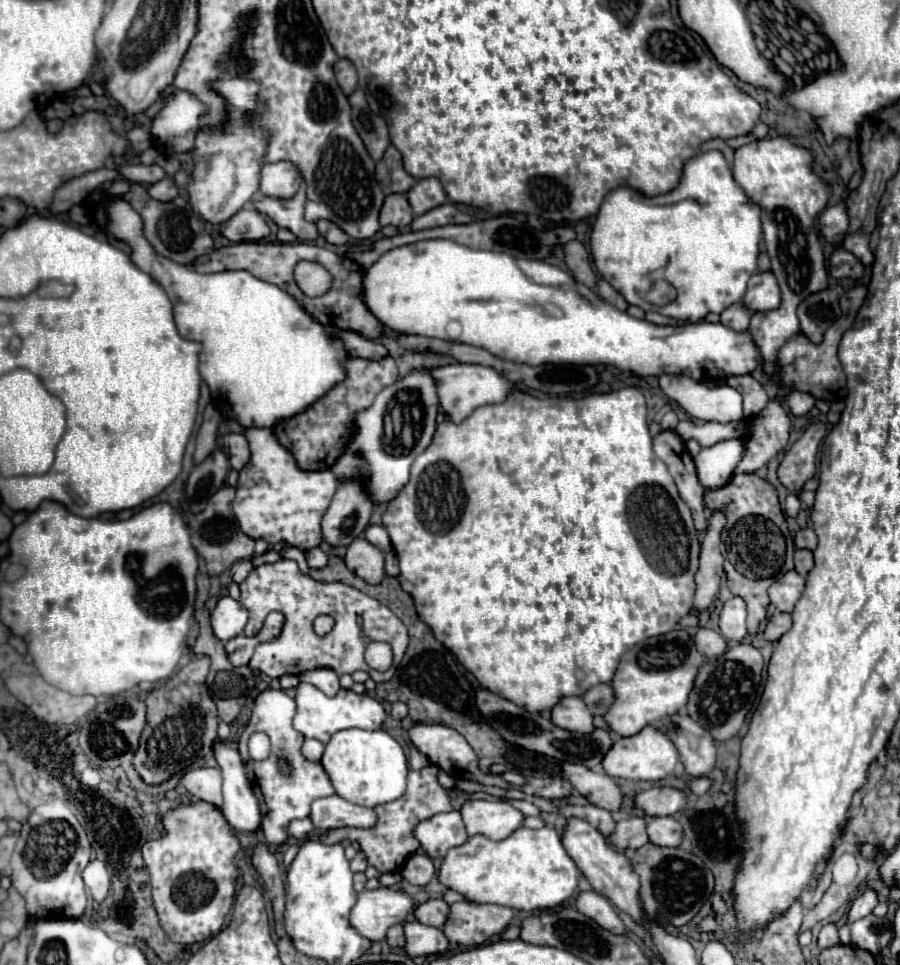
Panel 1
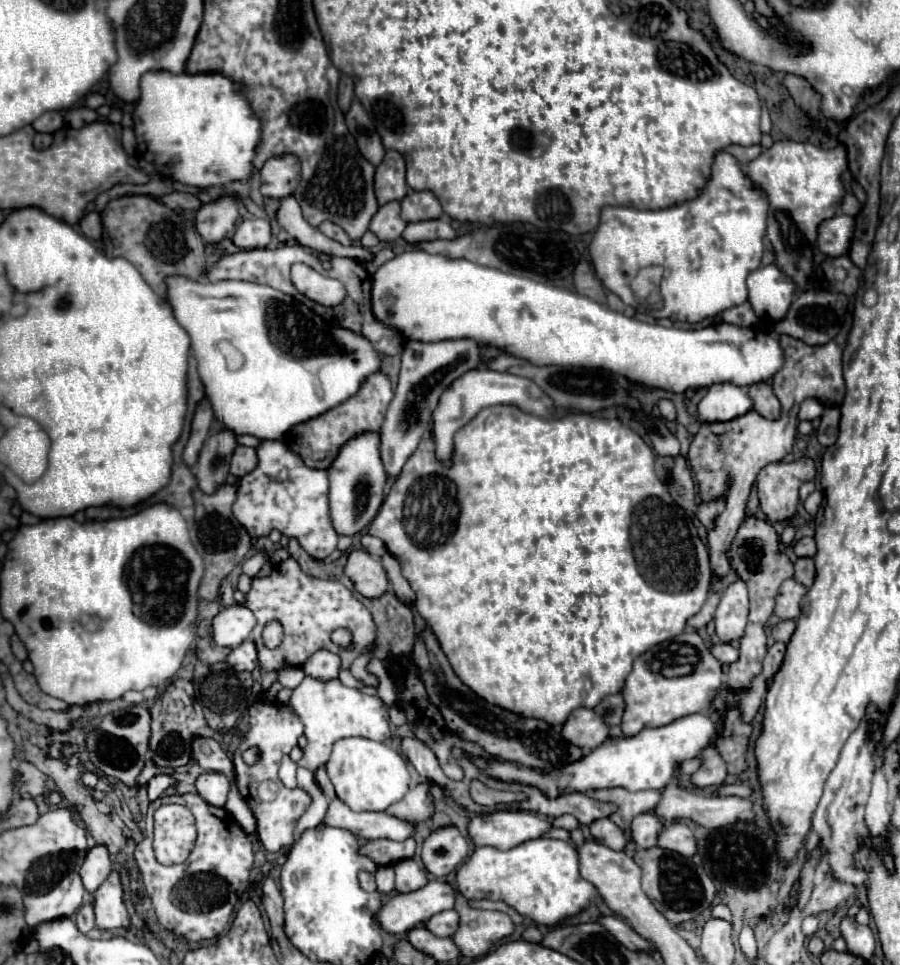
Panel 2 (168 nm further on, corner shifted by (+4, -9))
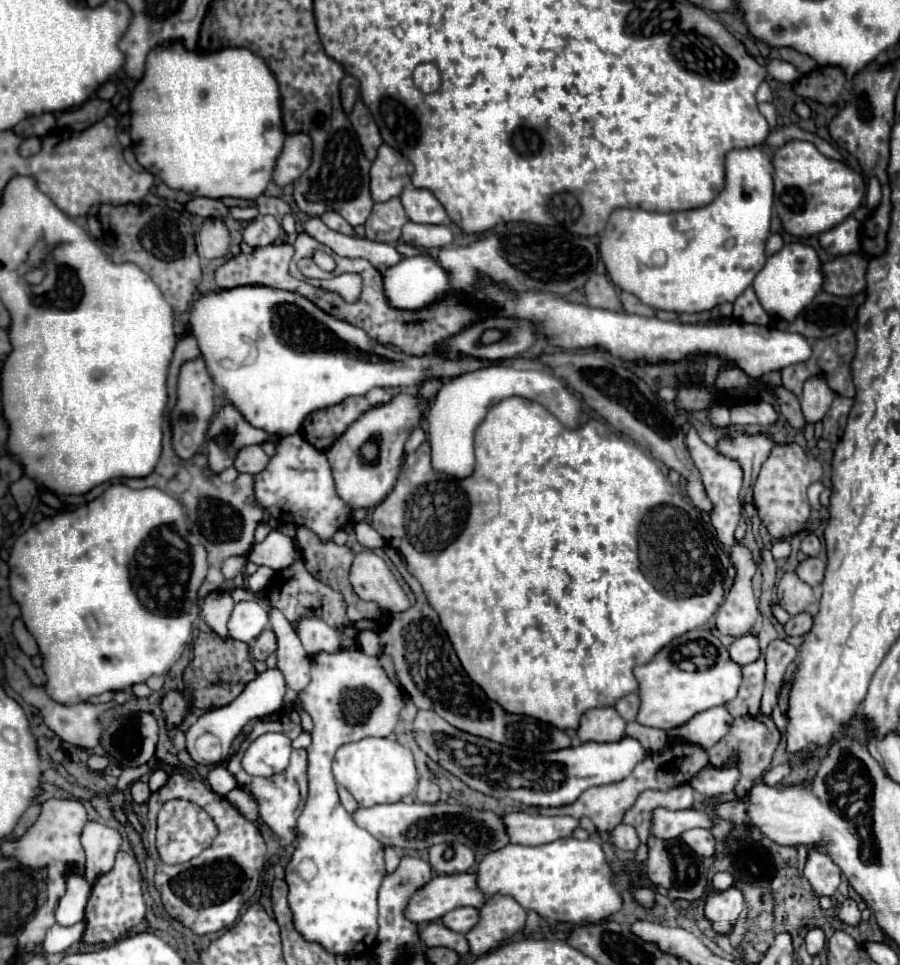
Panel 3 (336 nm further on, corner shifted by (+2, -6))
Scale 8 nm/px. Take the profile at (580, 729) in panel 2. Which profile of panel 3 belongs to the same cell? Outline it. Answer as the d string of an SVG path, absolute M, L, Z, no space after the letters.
M593 708L581 716L577 736L581 742L617 742L625 736L625 724L615 708Z

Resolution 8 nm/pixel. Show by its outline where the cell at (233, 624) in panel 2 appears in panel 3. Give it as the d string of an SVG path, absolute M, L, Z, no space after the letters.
M257 600L239 602L229 618L229 634L233 640L253 642L267 626L269 614L267 608L261 606Z

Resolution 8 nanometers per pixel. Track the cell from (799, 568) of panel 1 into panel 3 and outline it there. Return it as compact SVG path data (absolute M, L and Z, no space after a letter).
M805 558L797 566L797 576L813 588L823 582L823 572L825 572L825 560L823 558Z

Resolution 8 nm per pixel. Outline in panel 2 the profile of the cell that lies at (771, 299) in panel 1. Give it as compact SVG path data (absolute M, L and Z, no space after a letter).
M771 263L747 277L749 303L759 319L781 321L793 301L795 285Z

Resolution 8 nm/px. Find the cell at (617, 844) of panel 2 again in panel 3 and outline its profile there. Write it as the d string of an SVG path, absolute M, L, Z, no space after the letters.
M619 824L613 832L611 832L611 842L621 848L621 850L637 850L639 848L639 836L635 832L633 826L627 824Z

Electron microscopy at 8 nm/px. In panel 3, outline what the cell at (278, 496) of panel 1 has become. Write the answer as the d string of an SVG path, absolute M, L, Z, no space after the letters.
M301 434L285 436L277 442L277 454L269 460L267 468L255 474L257 502L279 522L291 522L311 528L323 542L351 522L353 508L345 504L333 484L331 468L325 452L317 452Z

